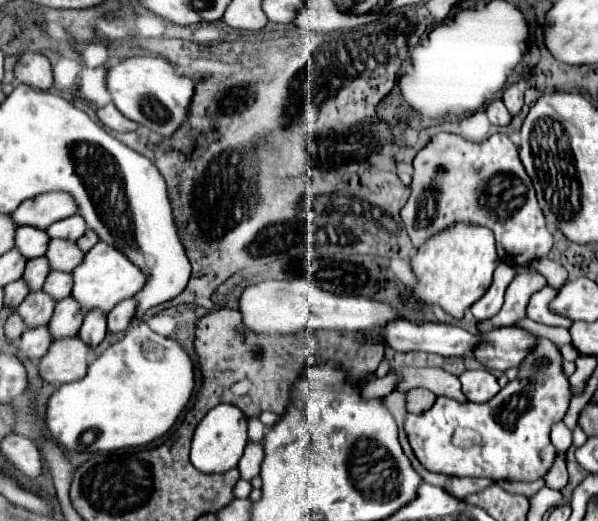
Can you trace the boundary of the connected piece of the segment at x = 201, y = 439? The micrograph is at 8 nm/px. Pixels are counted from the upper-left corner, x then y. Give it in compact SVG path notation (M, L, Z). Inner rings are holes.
M218 404L198 424L194 438L192 438L190 460L200 472L226 472L226 470L232 470L238 466L246 444L248 444L248 418L246 418L246 414L238 406Z

